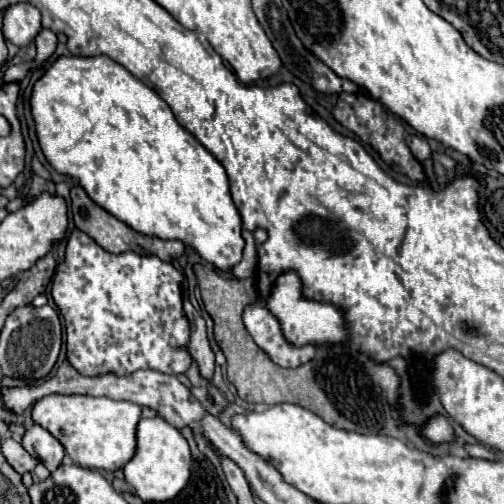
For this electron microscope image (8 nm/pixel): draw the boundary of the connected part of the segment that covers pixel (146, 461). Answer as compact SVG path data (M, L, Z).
M160 416L142 418L136 428L136 454L124 466L124 478L144 502L172 500L190 478L190 448L180 432Z

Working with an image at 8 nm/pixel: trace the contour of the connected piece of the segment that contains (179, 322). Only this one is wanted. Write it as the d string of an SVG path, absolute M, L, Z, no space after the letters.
M74 230L66 244L66 258L62 264L58 264L52 282L52 298L66 322L68 362L72 362L72 366L84 376L128 376L136 370L158 370L172 376L186 374L194 360L188 350L190 322L182 310L180 282L182 274L170 262L162 262L152 254L110 254L100 248L88 234Z

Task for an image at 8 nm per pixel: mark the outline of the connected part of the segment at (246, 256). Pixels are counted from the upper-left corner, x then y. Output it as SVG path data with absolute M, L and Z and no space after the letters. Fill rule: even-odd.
M243 230L242 237L245 240L245 247L243 250L242 260L232 268L232 274L236 278L248 278L256 272L258 268L258 256L256 256L256 248L252 246L252 233Z

